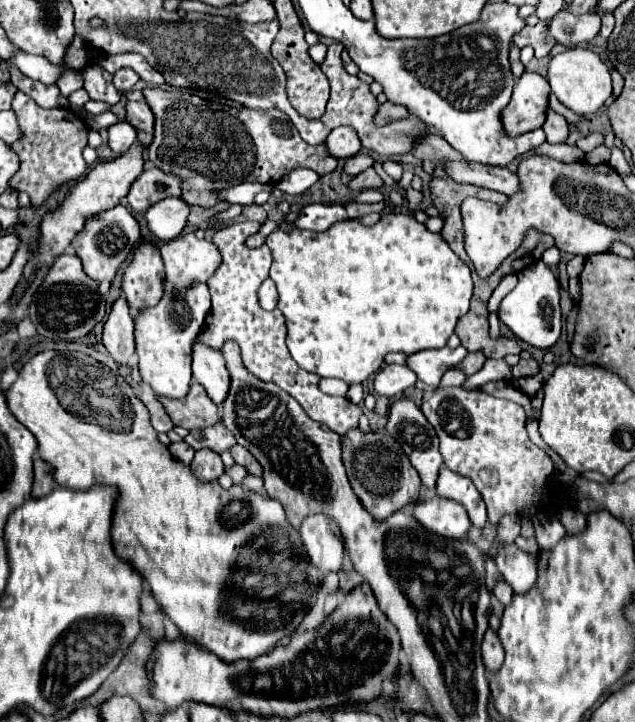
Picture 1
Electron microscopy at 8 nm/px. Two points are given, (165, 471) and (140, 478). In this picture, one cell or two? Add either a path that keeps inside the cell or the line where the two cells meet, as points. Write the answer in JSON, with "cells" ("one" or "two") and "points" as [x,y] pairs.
{"cells":"one","points":[[154,478]]}

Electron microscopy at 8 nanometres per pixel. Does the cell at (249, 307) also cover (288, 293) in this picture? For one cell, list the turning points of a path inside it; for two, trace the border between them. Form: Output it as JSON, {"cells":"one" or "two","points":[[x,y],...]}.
{"cells":"two","points":[[276,310],[281,311],[283,314],[288,329],[286,344],[291,357],[297,362],[299,367],[309,371]]}

